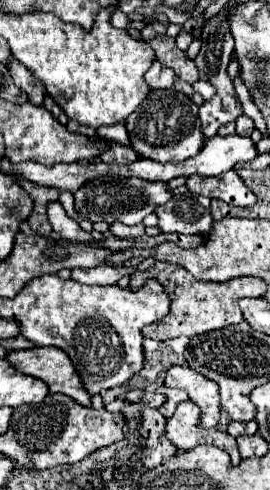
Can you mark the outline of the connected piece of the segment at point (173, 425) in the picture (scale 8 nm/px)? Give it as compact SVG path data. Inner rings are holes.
M190 401L178 403L174 415L168 417L168 421L166 421L166 437L180 451L188 451L196 445L220 447L230 455L232 463L238 465L242 461L242 457L238 453L236 439L230 433L222 433L216 429L204 429L198 423L198 413L200 411L198 411L198 407L194 407L194 403L190 403Z

